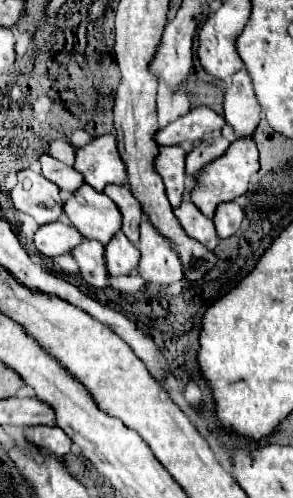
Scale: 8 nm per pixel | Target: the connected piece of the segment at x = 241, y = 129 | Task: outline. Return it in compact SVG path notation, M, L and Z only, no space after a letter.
M246 68L236 72L232 76L230 88L226 88L224 118L234 128L236 136L252 136L254 128L258 126L260 104Z

